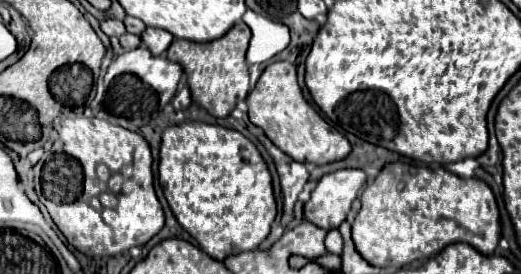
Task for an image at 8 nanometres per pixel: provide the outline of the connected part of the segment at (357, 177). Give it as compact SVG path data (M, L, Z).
M337 170L325 174L305 204L305 218L325 230L339 228L365 184L367 174L363 170Z

